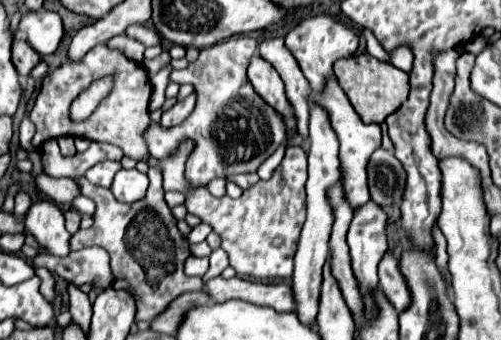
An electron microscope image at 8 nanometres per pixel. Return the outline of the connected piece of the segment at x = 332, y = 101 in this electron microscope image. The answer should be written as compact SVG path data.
M329 77L329 81L325 83L325 89L321 89L321 93L311 93L309 99L313 105L321 105L321 109L325 109L329 113L329 121L333 125L333 131L337 133L337 139L339 139L339 161L341 161L341 171L343 171L345 201L349 201L351 209L359 209L361 205L365 205L371 199L369 189L367 189L365 167L367 167L371 153L381 145L381 127L367 125L359 119L359 115L351 107L347 95L343 93L343 89L339 87L335 77Z

